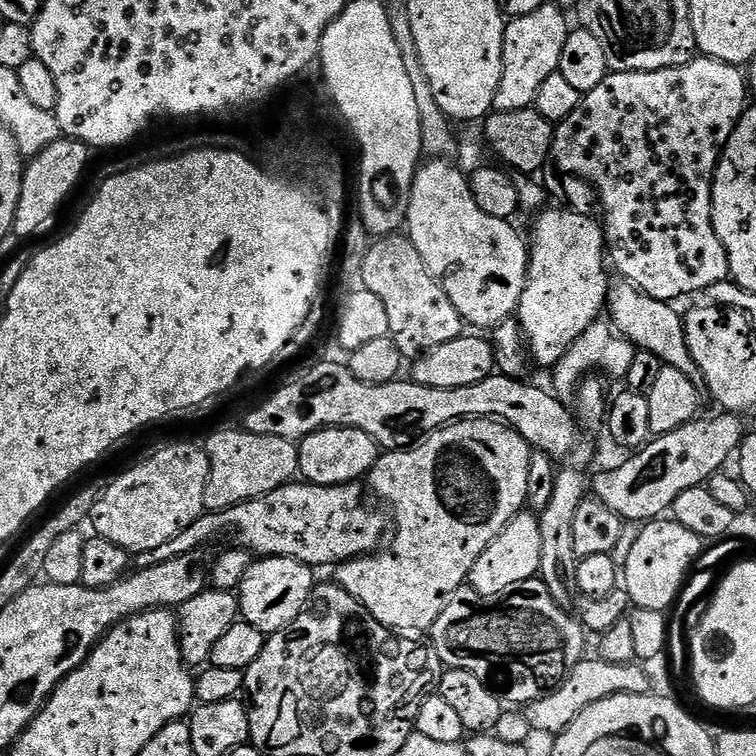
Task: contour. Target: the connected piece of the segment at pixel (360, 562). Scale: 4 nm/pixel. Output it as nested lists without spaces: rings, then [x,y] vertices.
[[[495,418],[457,420],[413,447],[385,451],[368,473],[366,484],[371,491],[372,488],[376,491],[378,499],[392,507],[392,516],[396,519],[392,552],[381,551],[345,560],[335,569],[335,583],[346,590],[346,594],[358,598],[372,617],[391,632],[427,633],[453,596],[465,587],[474,562],[478,562],[478,554],[482,554],[525,507],[531,456],[529,444],[514,429]]]

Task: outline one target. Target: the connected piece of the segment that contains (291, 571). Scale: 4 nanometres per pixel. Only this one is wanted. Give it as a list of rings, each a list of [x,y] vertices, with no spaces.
[[[265,556],[253,559],[238,589],[243,623],[254,626],[265,634],[290,626],[290,622],[294,622],[298,614],[302,614],[312,596],[312,572],[313,569],[309,565],[295,560],[292,556]]]

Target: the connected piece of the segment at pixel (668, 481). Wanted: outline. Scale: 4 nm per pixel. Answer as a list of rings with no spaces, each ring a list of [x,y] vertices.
[[[736,414],[719,415],[712,416],[709,420],[703,418],[691,420],[689,424],[670,434],[649,439],[643,448],[633,451],[628,456],[626,466],[622,466],[620,470],[593,475],[590,480],[591,495],[606,506],[610,506],[610,510],[614,510],[614,514],[618,514],[625,522],[651,522],[661,519],[671,509],[678,494],[707,485],[711,477],[724,468],[723,464],[731,456],[733,459],[737,455],[740,442],[746,435],[746,427],[744,428],[743,422],[740,421],[743,419]]]

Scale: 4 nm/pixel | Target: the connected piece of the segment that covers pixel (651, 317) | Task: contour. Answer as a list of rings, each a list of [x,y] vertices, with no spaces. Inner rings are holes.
[[[613,283],[609,287],[606,303],[607,315],[616,316],[616,320],[614,319],[616,331],[626,337],[631,344],[635,344],[637,349],[654,353],[667,367],[682,370],[682,374],[686,374],[694,381],[699,381],[700,371],[686,342],[683,315],[679,311],[676,313],[671,303],[650,298],[635,284],[619,283]]]

